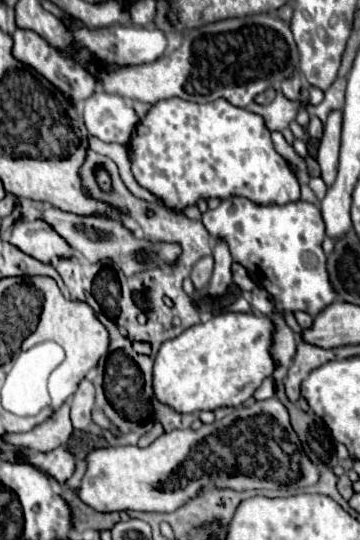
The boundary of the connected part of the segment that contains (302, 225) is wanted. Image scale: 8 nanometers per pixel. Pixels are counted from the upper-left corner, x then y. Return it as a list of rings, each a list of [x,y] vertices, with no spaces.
[[[229,197],[221,201],[219,209],[203,213],[203,225],[215,241],[225,241],[233,259],[247,269],[257,285],[269,291],[277,309],[271,315],[275,325],[271,341],[271,357],[275,361],[273,379],[283,381],[295,355],[295,335],[285,323],[281,311],[307,311],[315,317],[335,299],[335,291],[331,291],[331,283],[327,279],[327,257],[321,249],[323,219],[319,207],[305,201],[287,205],[257,205],[243,197]]]

